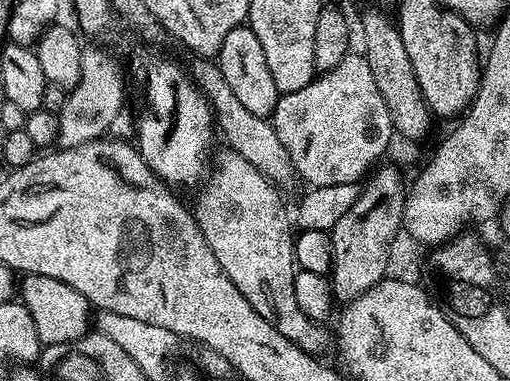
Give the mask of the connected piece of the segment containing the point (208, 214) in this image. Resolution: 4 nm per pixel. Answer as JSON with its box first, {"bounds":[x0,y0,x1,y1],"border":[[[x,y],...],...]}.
{"bounds":[194,152,334,355],"border":[[[225,152],[217,161],[215,158],[206,181],[208,190],[194,205],[198,227],[230,283],[246,295],[246,303],[250,303],[270,327],[282,331],[290,343],[302,347],[307,353],[324,355],[334,337],[327,324],[314,320],[298,307],[298,298],[294,296],[294,279],[298,272],[294,225],[289,210],[288,213],[284,210],[281,190],[242,155]]]}

